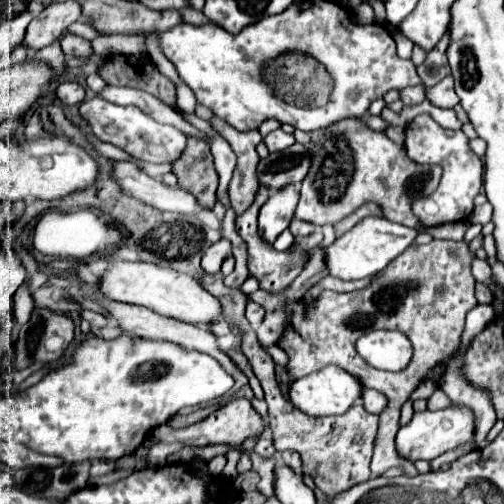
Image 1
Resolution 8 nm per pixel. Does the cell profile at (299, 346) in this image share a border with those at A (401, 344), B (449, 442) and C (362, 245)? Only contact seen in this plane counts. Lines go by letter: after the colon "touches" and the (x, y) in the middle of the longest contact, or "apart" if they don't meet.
A: touches (385, 329)
B: touches (474, 414)
C: touches (392, 260)

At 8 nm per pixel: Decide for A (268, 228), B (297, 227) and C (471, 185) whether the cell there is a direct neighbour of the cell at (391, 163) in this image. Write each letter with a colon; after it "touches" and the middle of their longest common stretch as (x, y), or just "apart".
A: touches (298, 201)
B: touches (307, 222)
C: touches (428, 193)

